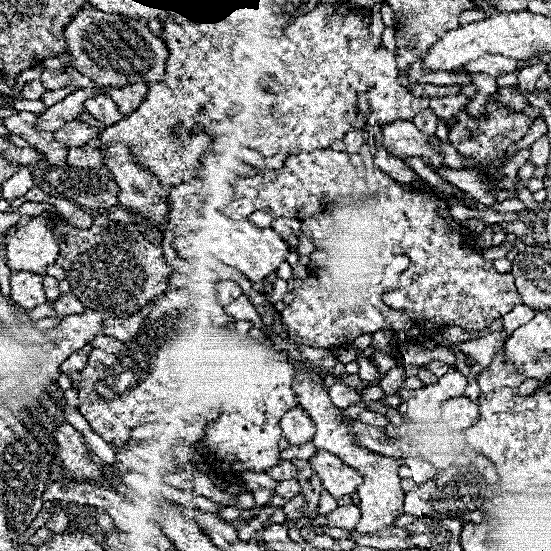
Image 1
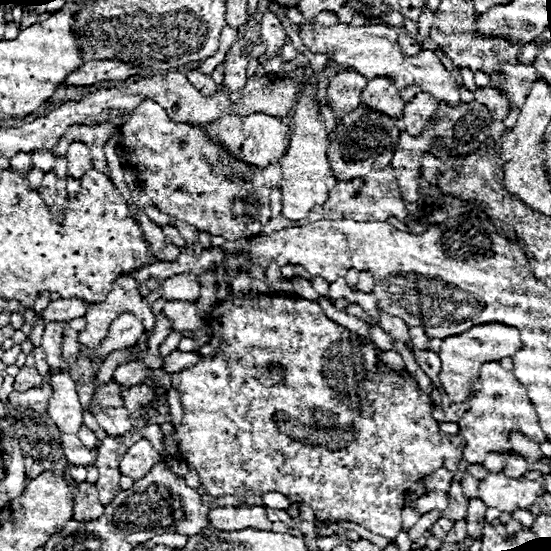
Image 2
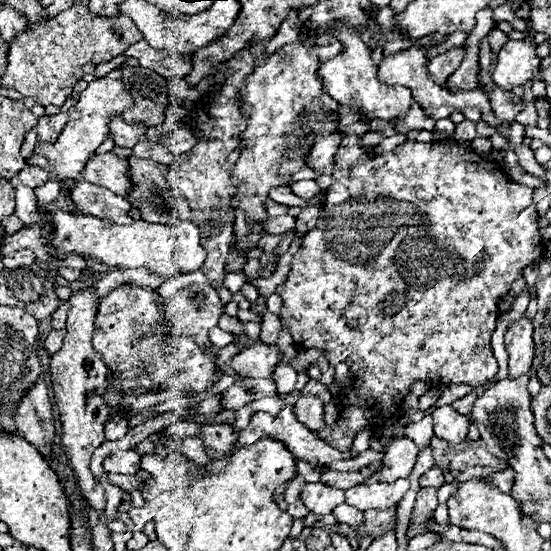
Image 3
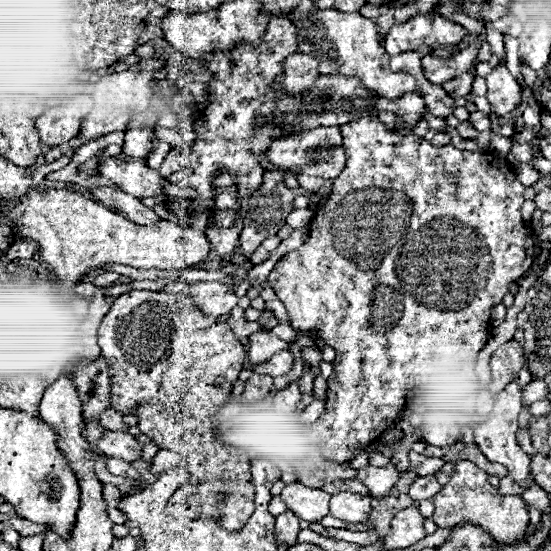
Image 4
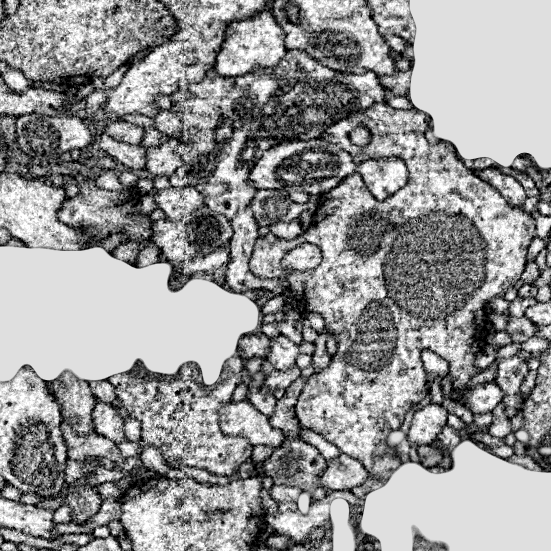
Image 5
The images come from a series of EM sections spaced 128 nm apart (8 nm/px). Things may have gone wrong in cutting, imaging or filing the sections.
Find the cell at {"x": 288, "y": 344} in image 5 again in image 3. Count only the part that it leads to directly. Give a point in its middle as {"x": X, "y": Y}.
{"x": 309, "y": 410}

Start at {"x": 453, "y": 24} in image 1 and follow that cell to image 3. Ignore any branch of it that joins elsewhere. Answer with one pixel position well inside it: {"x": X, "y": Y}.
{"x": 409, "y": 67}

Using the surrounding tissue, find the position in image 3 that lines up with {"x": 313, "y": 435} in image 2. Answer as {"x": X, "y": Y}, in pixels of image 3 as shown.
{"x": 429, "y": 261}

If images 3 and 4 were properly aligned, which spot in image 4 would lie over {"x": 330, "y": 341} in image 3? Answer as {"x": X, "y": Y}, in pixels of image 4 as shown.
{"x": 339, "y": 335}

